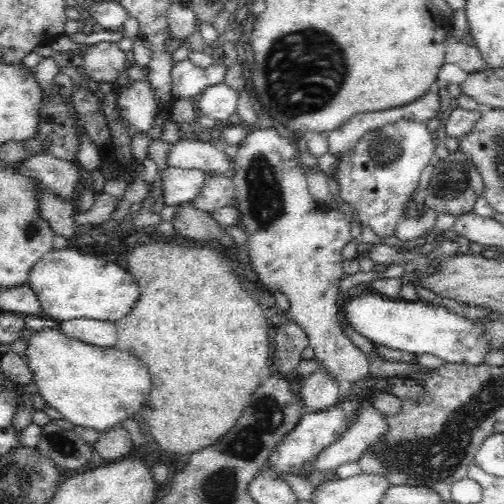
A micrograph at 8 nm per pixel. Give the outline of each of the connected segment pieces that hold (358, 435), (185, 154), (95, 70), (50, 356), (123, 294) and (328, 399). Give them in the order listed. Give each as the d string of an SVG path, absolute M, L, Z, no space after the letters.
M370 402L363 403L355 424L339 440L318 454L314 466L310 466L310 474L326 469L336 471L341 464L357 462L366 448L386 437L388 432L388 424L380 412Z
M199 137L178 140L172 144L166 158L168 167L198 169L231 177L235 173L234 161L230 161L222 148L218 149L212 141Z
M106 41L92 44L82 55L81 72L92 84L114 82L126 70L127 55L115 42Z
M50 328L36 331L28 341L24 358L32 374L32 390L38 392L45 402L60 412L75 428L81 426L102 434L119 427L125 418L134 418L150 394L148 368L127 351L115 347L100 348L69 338L61 329Z
M53 249L30 268L28 283L42 308L42 316L59 323L74 319L116 322L137 304L136 279L116 263L80 253L76 249Z
M324 369L317 370L297 386L305 412L320 411L335 405L340 398L338 383Z

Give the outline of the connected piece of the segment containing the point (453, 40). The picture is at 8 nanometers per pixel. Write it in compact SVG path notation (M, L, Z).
M453 34L446 36L446 50L444 50L445 62L457 64L464 72L482 72L490 70L488 63L482 59L482 53L476 45L471 46L460 42Z

